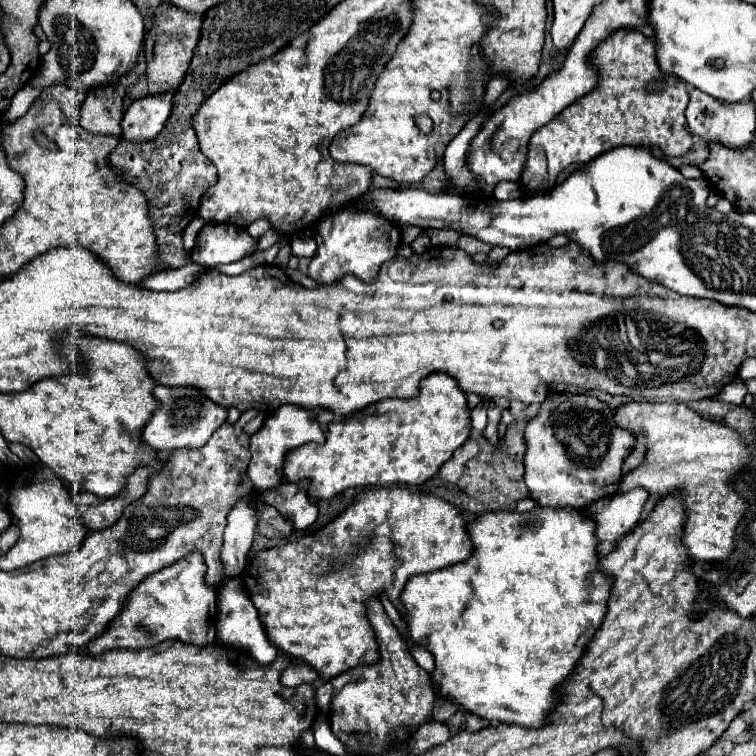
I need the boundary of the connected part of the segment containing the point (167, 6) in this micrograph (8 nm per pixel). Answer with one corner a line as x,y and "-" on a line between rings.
161,2
155,8
153,14
153,28
147,34
145,40
145,58
147,58
147,82
149,82
149,96
155,94
165,94
165,92
175,92
189,68
193,50
199,42
201,36
201,22
203,16
201,14
191,14
185,12
177,6
173,6
171,2

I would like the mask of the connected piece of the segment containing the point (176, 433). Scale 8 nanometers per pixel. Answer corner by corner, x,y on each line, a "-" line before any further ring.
155,386
153,390
159,408
153,412
151,420
143,428
143,442
151,444
155,450
175,450
175,448
201,448
211,434
227,420
227,410
195,388
167,388

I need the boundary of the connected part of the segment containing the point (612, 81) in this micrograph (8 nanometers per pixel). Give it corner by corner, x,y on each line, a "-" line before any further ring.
617,30
611,36
607,36
603,44
597,44
597,48
591,52
589,62
599,74
597,86
577,102
567,106
549,124
533,132
529,140
529,154
521,174
521,184
527,190
549,190
555,186
557,174
569,164
587,164
603,152
619,146
657,146
665,156
683,156
693,146
693,134
689,131
683,114
689,102
687,84
659,70
655,62
655,44
651,38
645,38
639,30

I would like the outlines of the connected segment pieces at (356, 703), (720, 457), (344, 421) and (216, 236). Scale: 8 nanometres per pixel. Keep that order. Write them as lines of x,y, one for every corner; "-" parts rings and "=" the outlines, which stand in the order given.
375,596
367,600
367,620
375,632
381,658
377,664
355,666
331,680
333,696
329,722
333,734
345,744
345,748
379,754
387,750
389,744
407,740
423,722
429,720
435,692
431,688
429,674
411,658
407,642
401,638
385,614
383,604
=
629,402
621,404
615,410
615,424
635,434
633,452
623,462
619,492
629,492
633,488
645,488
651,498
657,502
663,500
671,492
681,492
685,496
685,504
689,510
691,502
691,518
683,524
683,546
689,556
697,562
719,562
725,560
735,548
735,528
747,510
747,502
731,488
731,480
739,474
739,470
749,462
749,448
741,442
739,434
727,428
721,422
703,420
697,412
687,408
681,402
=
433,372
429,374
421,386
419,394
409,400
385,400
371,404
361,412
361,416
347,416
347,418
333,418
325,426
325,444
305,444
301,448
291,450
291,454
285,456
283,474
289,482
297,482
307,478
309,480
309,496
313,500
329,500
335,494
355,488
355,486
419,486
431,480
439,468
453,456
453,452
465,444
471,432
471,420
469,420
469,408
467,398
463,392
459,392
459,386
455,384
455,378
=
205,224
197,236
191,260
203,268
215,264
231,264
257,250
257,238
251,238
245,228
233,224

